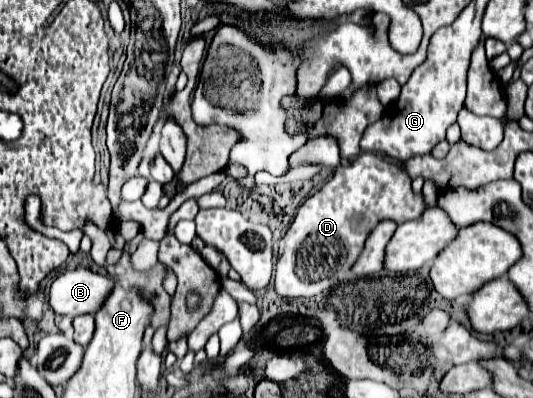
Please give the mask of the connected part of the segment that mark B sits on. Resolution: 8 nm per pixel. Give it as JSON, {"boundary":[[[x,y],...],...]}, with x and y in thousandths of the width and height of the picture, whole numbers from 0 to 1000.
{"boundary":[[[146,671],[109,691],[94,721],[90,761],[109,791],[146,796],[158,786],[180,786],[184,771],[199,756],[199,741],[214,726],[214,701]]]}

